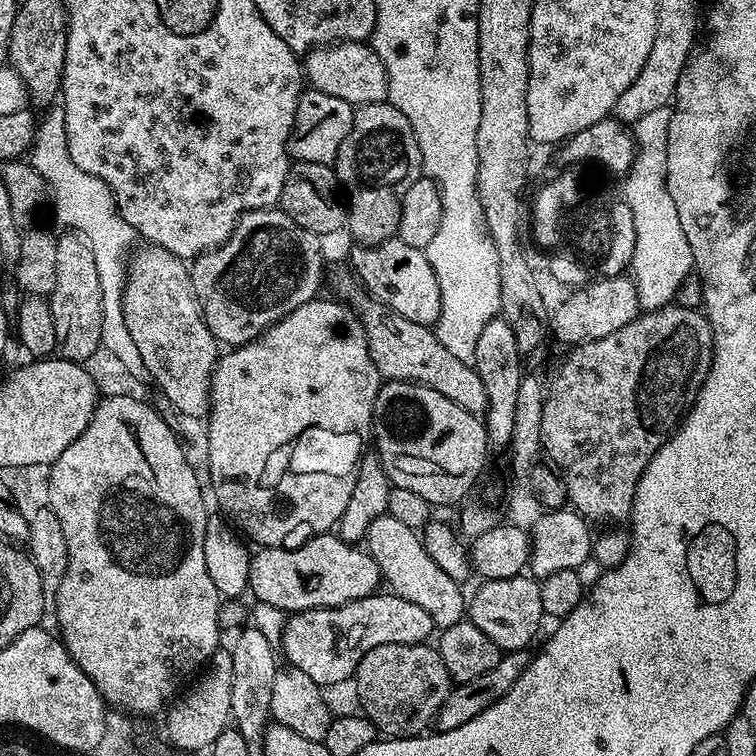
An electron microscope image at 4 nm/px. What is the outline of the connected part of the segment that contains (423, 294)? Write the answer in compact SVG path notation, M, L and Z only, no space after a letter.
M391 238L375 246L354 248L356 249L352 252L351 267L359 283L366 286L373 297L379 298L410 322L435 325L442 310L442 294L440 283L430 266L425 249L410 246L399 238Z

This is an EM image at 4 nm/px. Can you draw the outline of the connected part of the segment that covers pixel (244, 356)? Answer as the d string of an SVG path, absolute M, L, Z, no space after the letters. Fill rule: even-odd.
M317 298L298 306L298 310L294 310L290 315L283 316L275 324L271 324L258 339L225 351L228 353L225 356L223 353L216 361L216 369L212 372L212 402L206 417L206 423L208 423L208 472L213 476L212 488L216 491L217 502L225 508L223 511L226 513L227 519L245 537L252 533L252 524L248 524L248 480L252 480L252 472L260 472L260 464L264 464L264 456L268 456L268 452L272 452L272 448L276 448L276 444L280 444L280 440L299 441L299 436L307 428L312 427L321 428L321 433L324 434L361 434L360 432L368 434L372 431L372 411L374 402L378 398L382 377L378 374L374 364L368 364L368 360L364 360L364 351L367 350L368 344L360 344L360 336L356 336L356 328L352 328L352 324L340 324L340 320L348 320L348 316L344 316L344 312L340 312L340 305L332 308L332 298ZM336 328L348 328L348 340L344 340L344 336L336 336Z

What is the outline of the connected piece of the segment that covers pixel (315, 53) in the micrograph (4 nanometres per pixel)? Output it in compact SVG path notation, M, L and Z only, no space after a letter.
M341 41L311 50L304 58L304 76L315 91L332 94L354 106L383 103L388 96L388 75L382 60L363 41Z

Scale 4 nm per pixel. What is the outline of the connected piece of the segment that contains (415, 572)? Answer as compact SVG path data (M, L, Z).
M382 515L370 526L366 551L376 559L383 583L392 587L389 588L391 595L406 598L406 602L414 602L414 606L422 606L437 629L454 626L465 617L466 594L464 596L461 590L463 587L439 568L430 554L426 554L426 546L417 529L398 522L398 518L393 516Z

